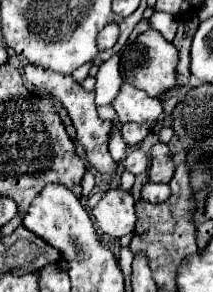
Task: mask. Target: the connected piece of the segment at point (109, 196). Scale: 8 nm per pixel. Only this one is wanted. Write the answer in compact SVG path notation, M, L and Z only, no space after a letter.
M108 189L96 207L92 207L98 229L106 235L128 235L134 231L134 199L124 189Z

